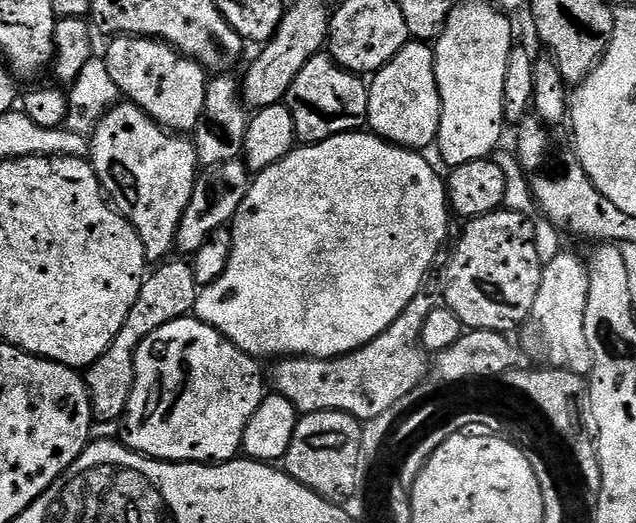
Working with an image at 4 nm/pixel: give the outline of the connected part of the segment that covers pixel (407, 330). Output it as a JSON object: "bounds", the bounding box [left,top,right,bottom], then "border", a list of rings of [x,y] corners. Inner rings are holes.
{"bounds":[269,290,437,421],"border":[[[430,290],[419,291],[409,305],[405,305],[403,312],[374,339],[372,343],[366,343],[358,347],[356,351],[350,351],[347,355],[339,355],[335,359],[309,359],[306,357],[283,357],[274,364],[269,371],[269,383],[273,386],[274,394],[285,397],[295,406],[300,416],[312,415],[318,411],[340,411],[360,421],[368,421],[384,413],[391,405],[401,400],[401,397],[409,393],[419,383],[424,382],[429,371],[429,352],[423,347],[423,330],[425,321],[433,309],[437,306],[437,299],[429,293]]]}

